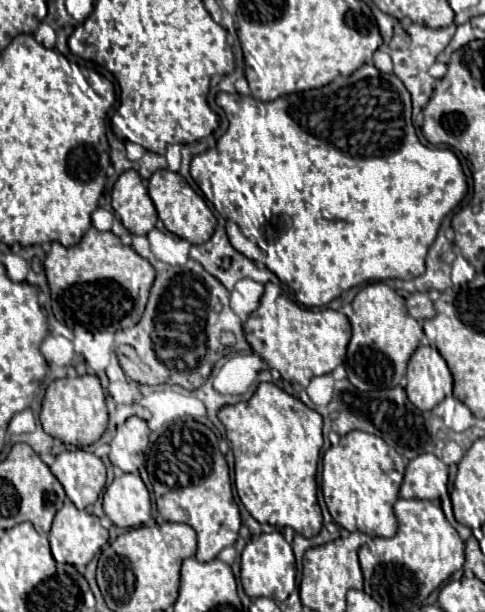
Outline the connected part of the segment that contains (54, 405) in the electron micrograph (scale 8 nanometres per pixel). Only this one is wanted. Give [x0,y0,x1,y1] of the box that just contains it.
[39,374,107,446]

